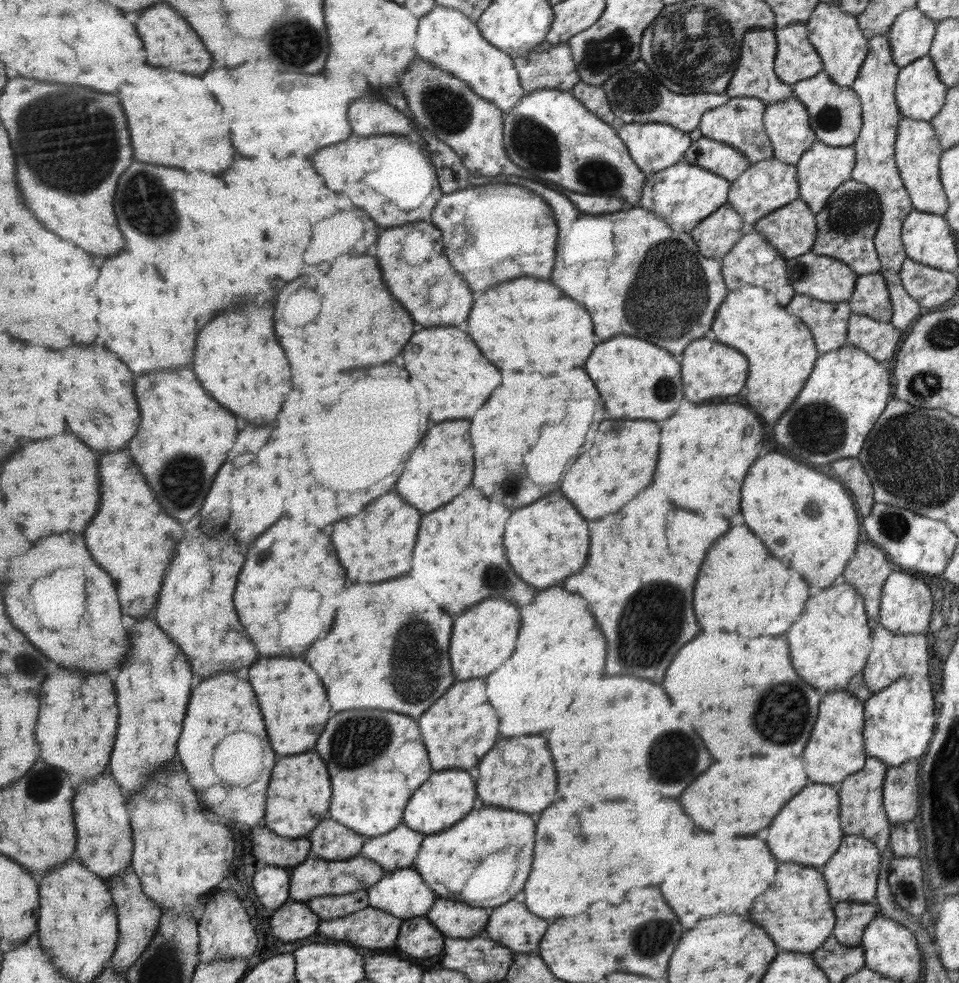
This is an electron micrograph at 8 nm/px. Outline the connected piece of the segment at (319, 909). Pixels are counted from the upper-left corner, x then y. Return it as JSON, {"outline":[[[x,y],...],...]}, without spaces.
{"outline":[[[359,889],[344,895],[325,895],[312,898],[307,903],[322,919],[334,919],[369,907],[369,891]]]}

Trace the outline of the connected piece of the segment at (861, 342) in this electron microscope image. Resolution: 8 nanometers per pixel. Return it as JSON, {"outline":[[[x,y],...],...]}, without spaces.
{"outline":[[[850,313],[845,344],[865,351],[880,363],[887,363],[897,352],[904,332],[890,322],[879,322],[863,314]]]}

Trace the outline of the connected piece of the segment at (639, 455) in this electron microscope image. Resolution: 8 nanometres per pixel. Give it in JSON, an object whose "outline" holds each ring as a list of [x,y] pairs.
{"outline":[[[605,420],[597,434],[595,446],[577,460],[561,486],[561,490],[577,502],[577,510],[589,520],[617,512],[649,486],[657,472],[661,452],[661,428],[651,420]]]}

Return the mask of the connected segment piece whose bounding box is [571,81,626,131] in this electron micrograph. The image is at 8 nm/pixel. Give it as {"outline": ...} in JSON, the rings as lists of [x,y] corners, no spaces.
{"outline":[[[587,82],[577,83],[571,90],[575,97],[584,103],[590,111],[599,115],[605,122],[608,122],[615,130],[625,126],[626,122],[616,115],[609,103],[608,96],[603,87],[591,85]]]}

